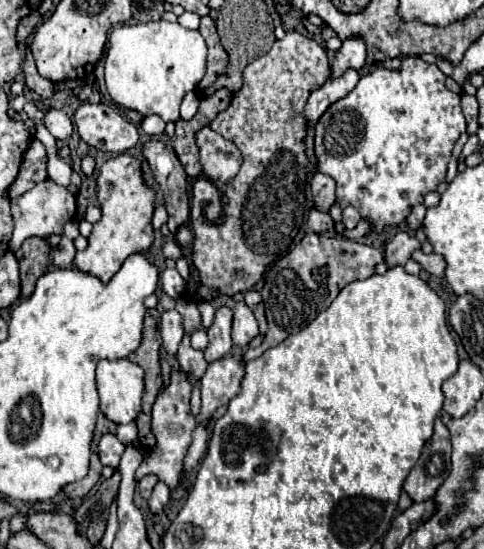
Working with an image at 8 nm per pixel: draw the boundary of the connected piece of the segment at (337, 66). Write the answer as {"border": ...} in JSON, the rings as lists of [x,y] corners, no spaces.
{"border":[[[351,37],[343,41],[343,47],[337,51],[335,61],[331,65],[331,77],[341,77],[349,67],[363,67],[365,65],[365,43],[359,37]]]}

